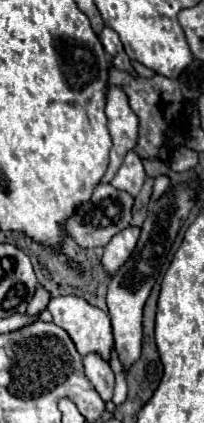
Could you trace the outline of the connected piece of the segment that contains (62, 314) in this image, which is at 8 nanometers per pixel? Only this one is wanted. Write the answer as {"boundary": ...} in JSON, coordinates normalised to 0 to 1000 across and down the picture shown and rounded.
{"boundary":[[[392,700],[245,704],[235,733],[265,752],[255,761],[343,790],[392,837],[471,827],[539,851],[559,799],[529,738],[451,723]]]}

